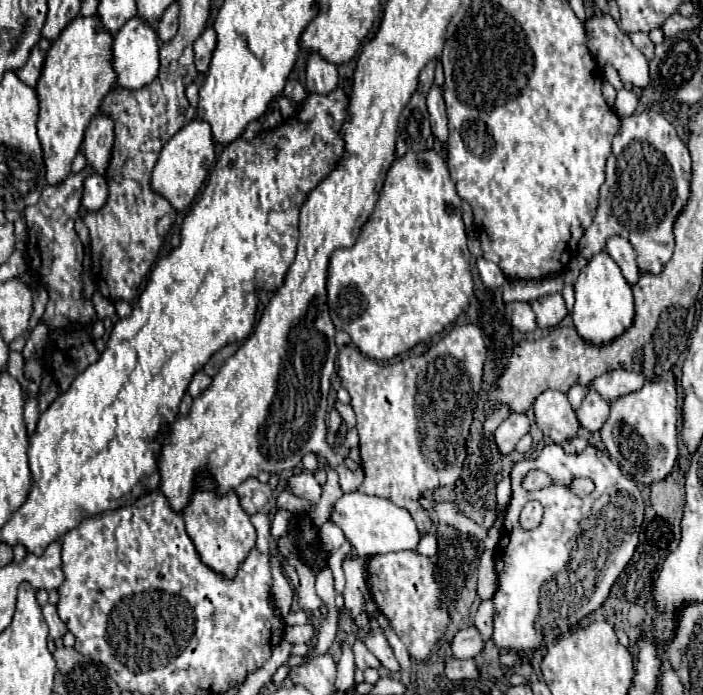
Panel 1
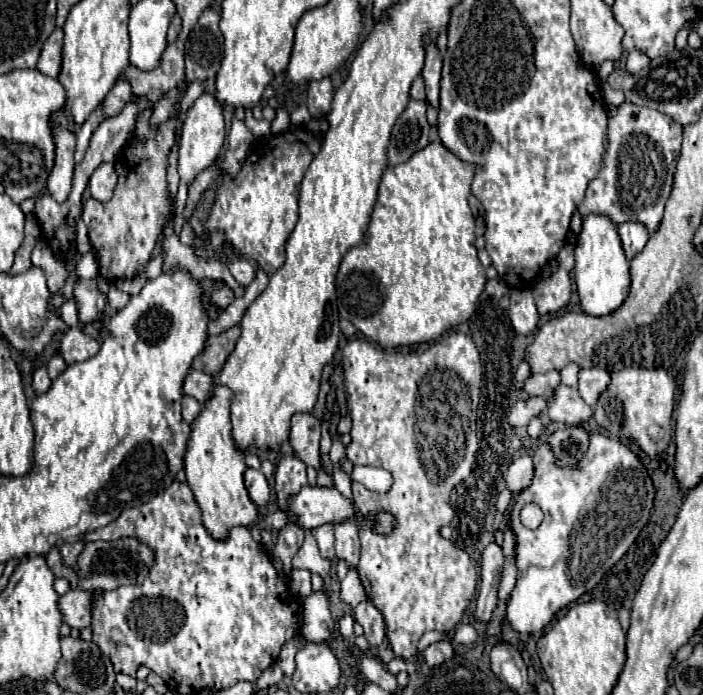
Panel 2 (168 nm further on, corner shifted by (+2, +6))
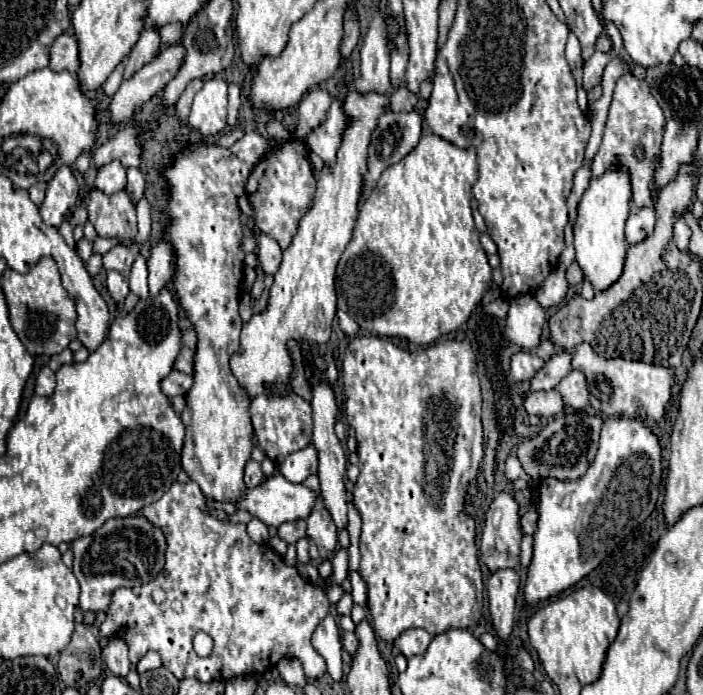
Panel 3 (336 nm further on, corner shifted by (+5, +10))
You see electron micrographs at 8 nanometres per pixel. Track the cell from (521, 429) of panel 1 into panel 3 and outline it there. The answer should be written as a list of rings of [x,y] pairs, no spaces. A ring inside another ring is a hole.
[[[558,350],[550,356],[550,360],[546,360],[544,368],[536,372],[536,376],[530,380],[530,392],[536,390],[552,390],[570,370],[572,362],[572,352],[568,350]]]

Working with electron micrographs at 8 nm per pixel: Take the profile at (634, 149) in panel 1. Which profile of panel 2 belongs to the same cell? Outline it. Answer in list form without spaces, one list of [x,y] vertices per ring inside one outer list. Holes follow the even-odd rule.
[[[629,102],[621,104],[617,114],[609,120],[599,176],[589,184],[583,204],[577,208],[581,218],[601,214],[613,224],[641,222],[647,226],[649,234],[655,234],[673,188],[673,174],[679,154],[681,126],[673,118],[653,108],[643,108]]]

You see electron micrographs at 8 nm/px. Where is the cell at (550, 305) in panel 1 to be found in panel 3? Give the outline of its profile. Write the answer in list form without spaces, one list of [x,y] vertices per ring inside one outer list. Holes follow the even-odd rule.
[[[552,270],[550,276],[544,280],[544,284],[534,292],[536,300],[540,302],[540,306],[550,308],[550,306],[558,306],[568,292],[568,282],[564,278],[564,270]]]

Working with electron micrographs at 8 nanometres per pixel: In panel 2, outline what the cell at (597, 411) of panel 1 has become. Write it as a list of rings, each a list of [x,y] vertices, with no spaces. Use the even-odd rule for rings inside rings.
[[[561,384],[557,388],[553,402],[547,408],[547,416],[553,422],[563,420],[569,426],[577,426],[577,424],[589,422],[589,418],[593,416],[593,408],[579,396],[579,392],[575,388]]]

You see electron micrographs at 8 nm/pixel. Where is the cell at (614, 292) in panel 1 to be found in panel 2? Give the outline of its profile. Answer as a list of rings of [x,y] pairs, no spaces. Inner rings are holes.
[[[587,216],[575,248],[575,282],[581,312],[589,316],[609,316],[615,312],[629,294],[629,262],[623,254],[617,226],[603,216]]]

